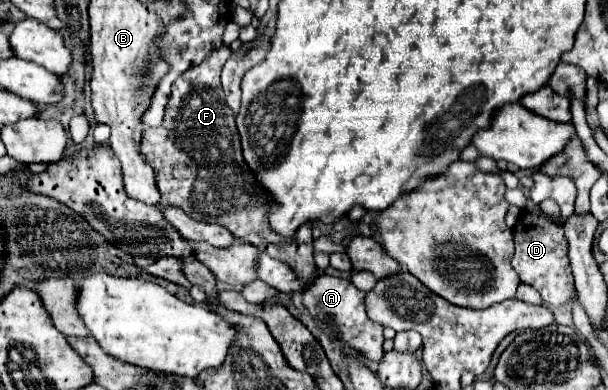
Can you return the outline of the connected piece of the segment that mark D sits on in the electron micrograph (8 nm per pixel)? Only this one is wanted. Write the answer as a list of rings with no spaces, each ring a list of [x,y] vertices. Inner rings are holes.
[[[524,212],[520,214],[518,222],[514,224],[514,256],[512,268],[518,272],[520,280],[532,288],[536,288],[542,300],[552,306],[560,308],[562,304],[574,298],[574,282],[572,282],[572,268],[568,262],[568,242],[560,224],[544,214]]]

